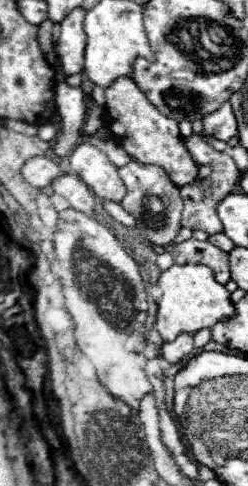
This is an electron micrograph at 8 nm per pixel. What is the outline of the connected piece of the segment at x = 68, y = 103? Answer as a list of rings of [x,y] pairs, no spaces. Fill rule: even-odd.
[[[61,81],[55,87],[55,103],[57,103],[57,113],[63,121],[63,129],[59,141],[53,145],[53,151],[55,155],[63,157],[71,151],[71,147],[75,145],[81,133],[81,127],[87,117],[89,101],[83,87],[71,87],[65,81]]]

